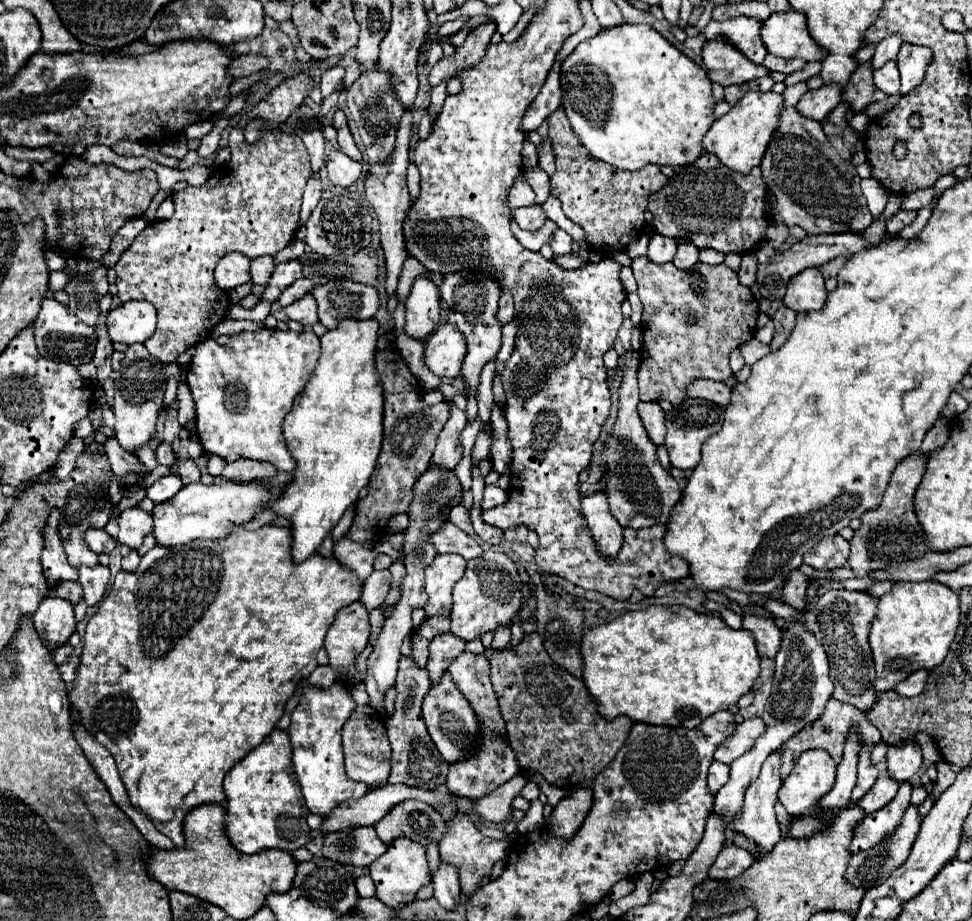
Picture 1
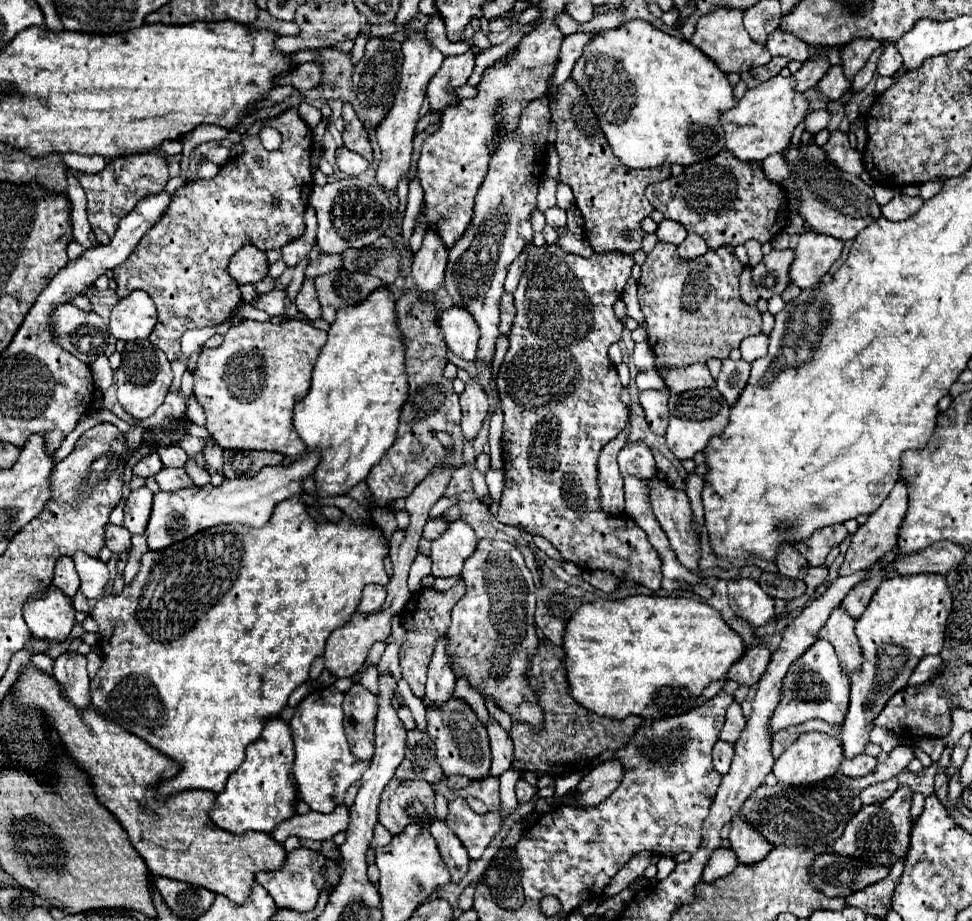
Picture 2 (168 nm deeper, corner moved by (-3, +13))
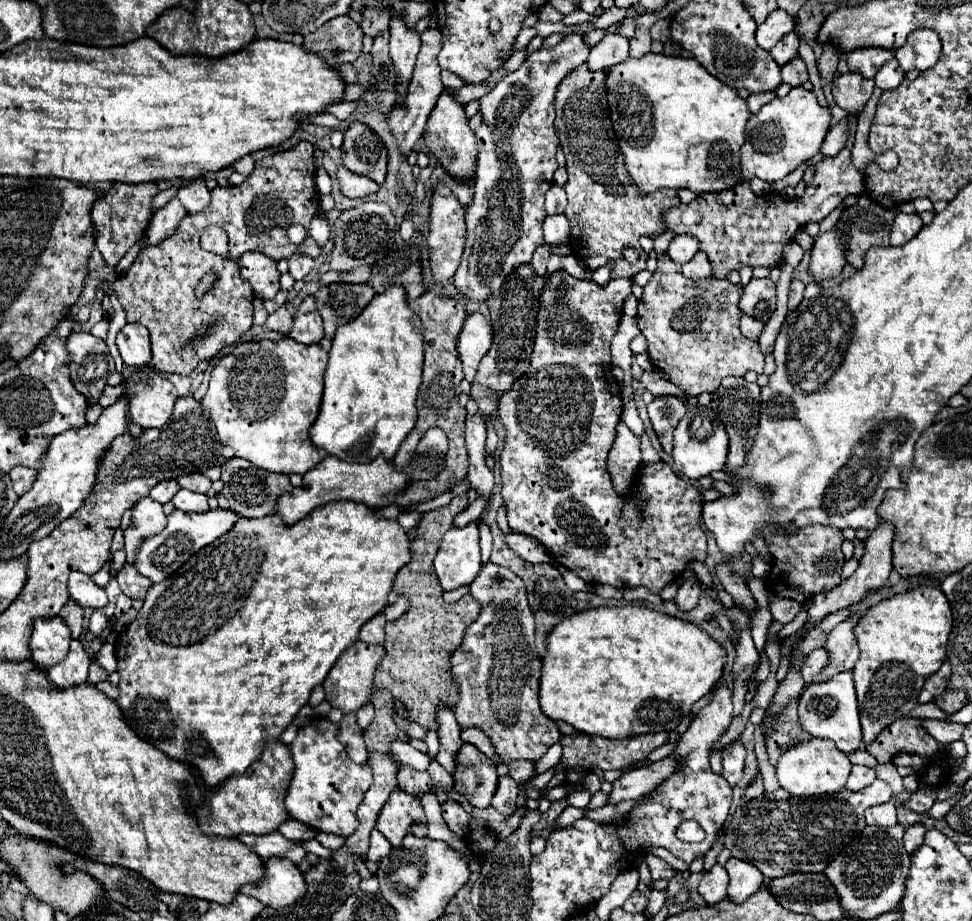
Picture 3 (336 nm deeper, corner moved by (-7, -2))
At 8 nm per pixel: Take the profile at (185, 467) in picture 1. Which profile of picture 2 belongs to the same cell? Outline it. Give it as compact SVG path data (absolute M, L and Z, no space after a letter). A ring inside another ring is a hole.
M193 458L185 464L185 472L191 476L191 480L193 480L197 486L205 486L205 484L209 484L209 474L207 474L203 468L199 468L199 466L195 464Z

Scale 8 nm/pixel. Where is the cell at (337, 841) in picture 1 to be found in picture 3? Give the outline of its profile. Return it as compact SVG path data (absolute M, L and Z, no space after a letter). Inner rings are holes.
M373 829L371 831L371 845L369 845L369 851L367 851L367 859L377 863L383 857L387 857L389 853L391 853L391 843L385 839L385 835L381 835L377 829Z

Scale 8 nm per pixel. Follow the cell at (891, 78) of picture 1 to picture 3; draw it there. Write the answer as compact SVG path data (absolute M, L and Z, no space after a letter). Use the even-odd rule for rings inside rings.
M891 59L891 61L887 61L887 63L881 67L881 71L875 75L875 85L877 85L879 89L883 89L883 91L895 89L895 87L903 81L903 77L905 77L905 73L903 73L903 69L899 67L897 59Z

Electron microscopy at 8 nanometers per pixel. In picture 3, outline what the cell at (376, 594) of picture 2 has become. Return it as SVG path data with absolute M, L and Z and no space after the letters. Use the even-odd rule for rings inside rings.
M377 613L361 627L359 639L367 643L383 643L383 637L385 637L385 615Z

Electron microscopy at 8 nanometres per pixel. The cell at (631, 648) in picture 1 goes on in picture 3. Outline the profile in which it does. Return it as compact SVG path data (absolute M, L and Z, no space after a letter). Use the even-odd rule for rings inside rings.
M637 605L585 609L563 619L563 623L555 625L547 637L539 703L549 719L561 719L577 731L607 739L673 731L679 727L683 717L691 715L693 703L707 695L721 679L725 663L725 647L691 621Z

